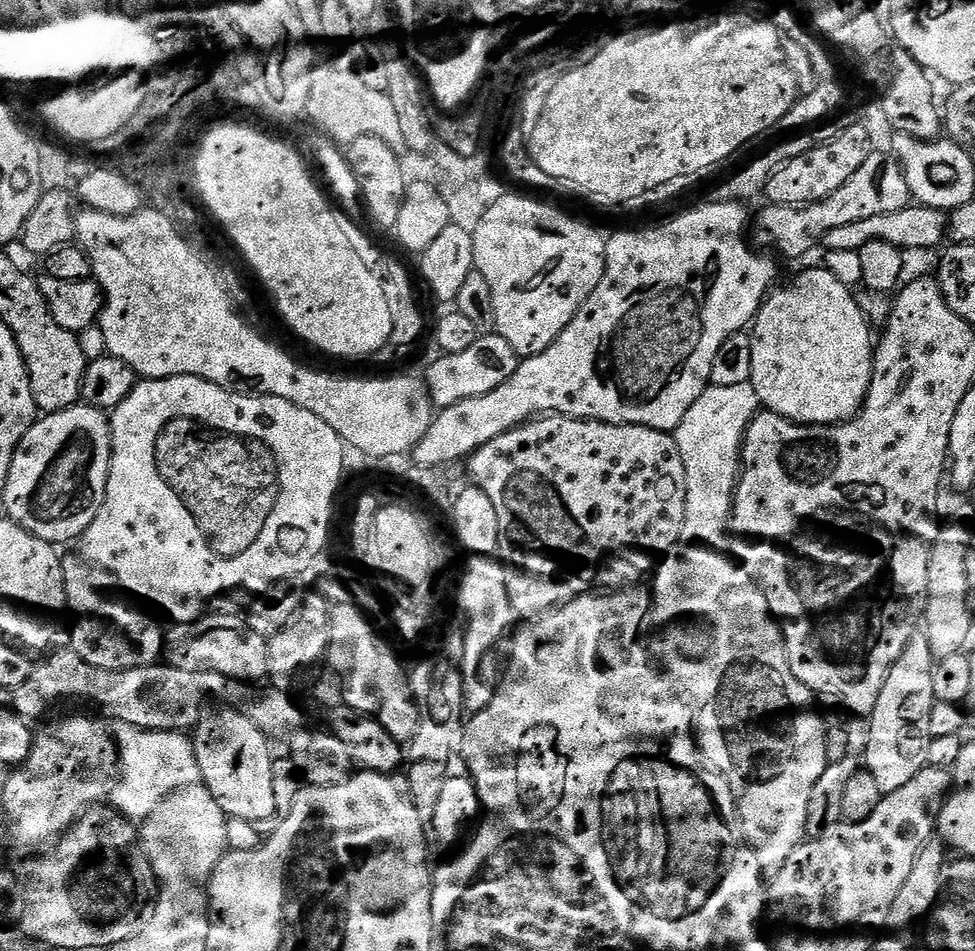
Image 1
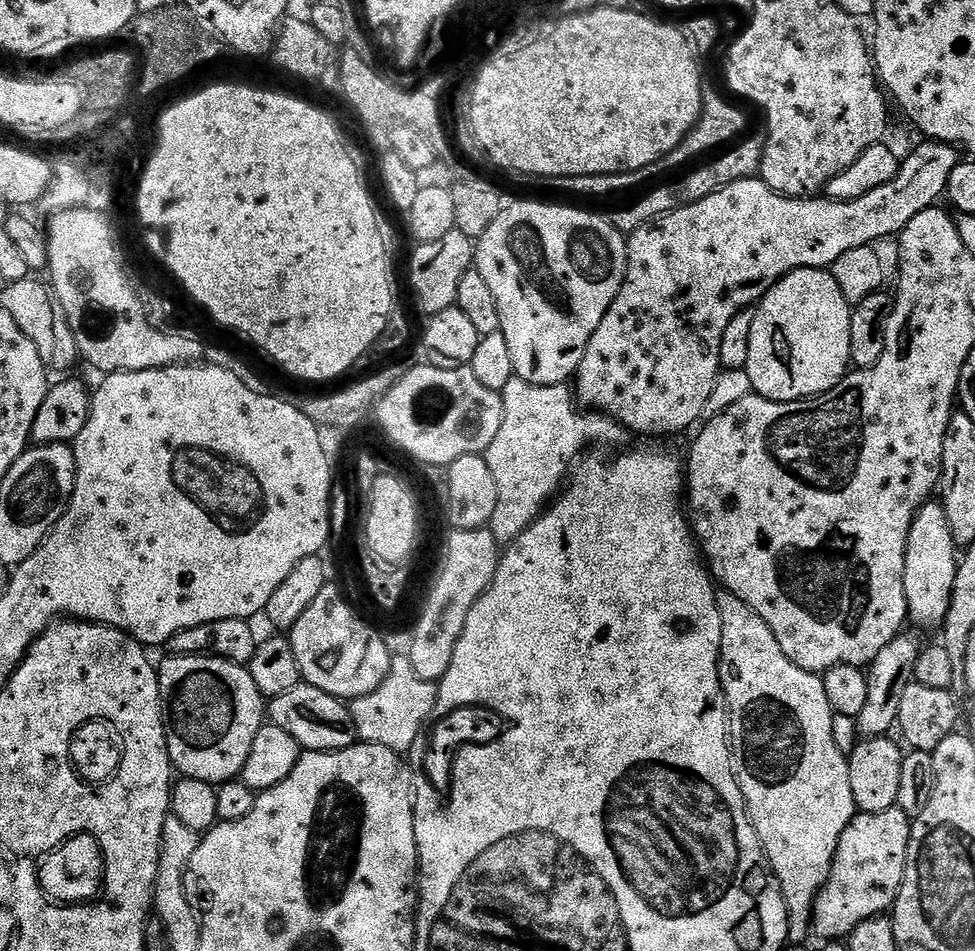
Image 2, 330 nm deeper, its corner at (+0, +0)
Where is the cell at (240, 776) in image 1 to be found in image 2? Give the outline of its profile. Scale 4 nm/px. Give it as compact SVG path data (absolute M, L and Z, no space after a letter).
M165 655L164 661L159 661L158 671L160 674L160 701L164 707L164 729L166 730L166 746L168 757L172 759L173 769L181 777L188 777L213 786L225 784L228 780L235 780L243 773L246 766L246 758L250 758L250 746L254 746L254 738L258 730L266 722L266 698L254 686L254 678L251 671L243 664L236 664L232 660L223 660L220 656L173 656Z

